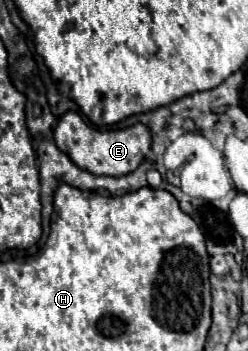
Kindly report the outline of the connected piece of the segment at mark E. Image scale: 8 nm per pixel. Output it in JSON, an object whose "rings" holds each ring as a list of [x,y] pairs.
{"rings":[[[68,111],[58,119],[58,125],[54,129],[54,141],[60,151],[64,151],[80,169],[86,169],[94,175],[110,175],[110,177],[122,177],[132,173],[146,157],[152,135],[144,123],[136,123],[126,129],[96,129],[88,125],[76,111]]]}

